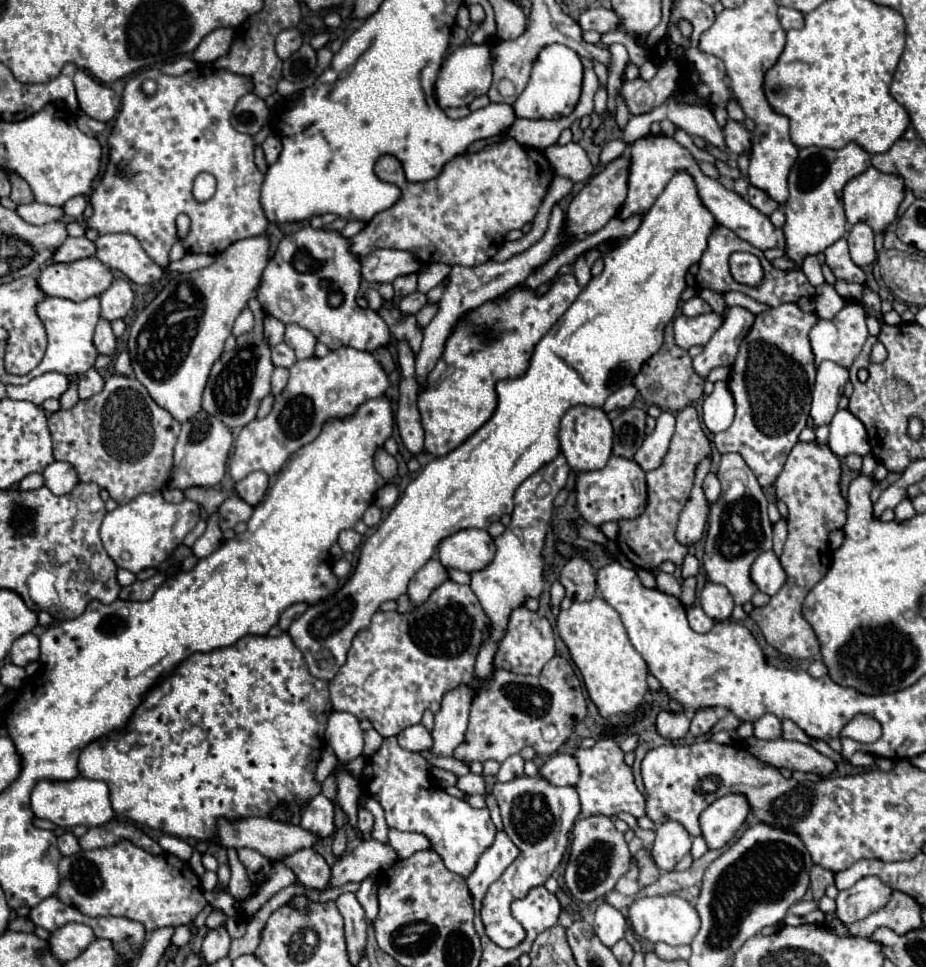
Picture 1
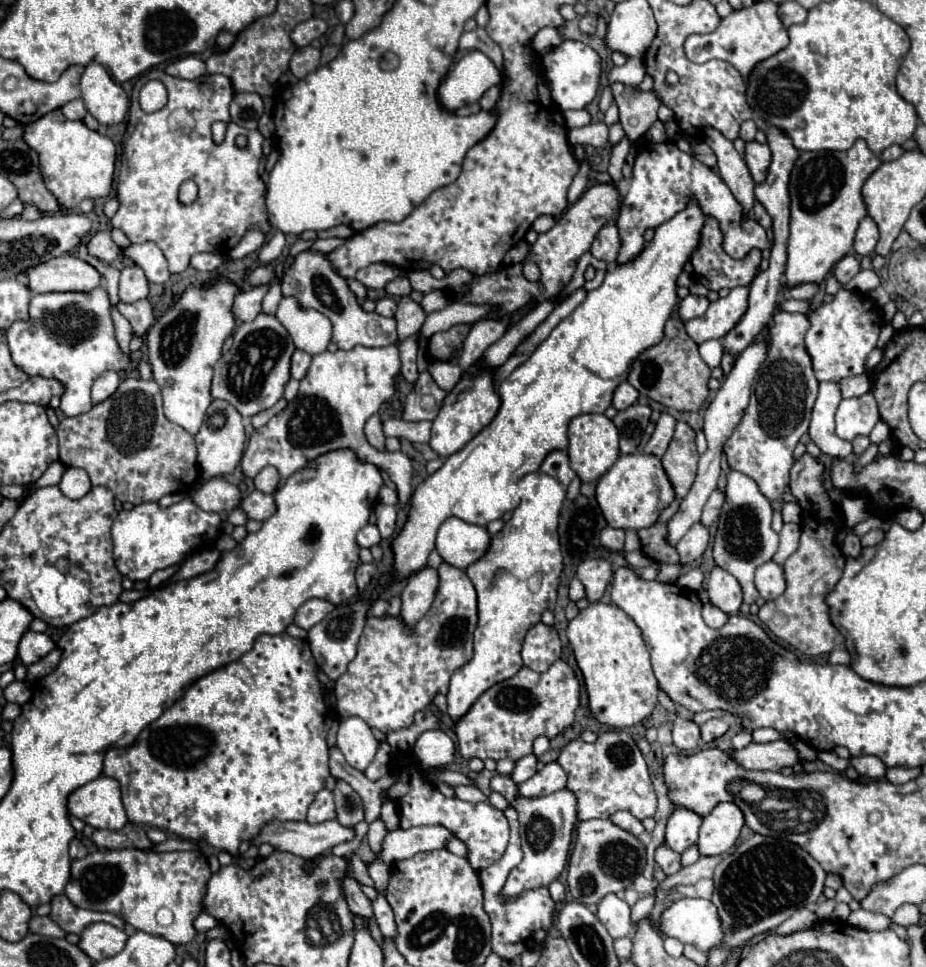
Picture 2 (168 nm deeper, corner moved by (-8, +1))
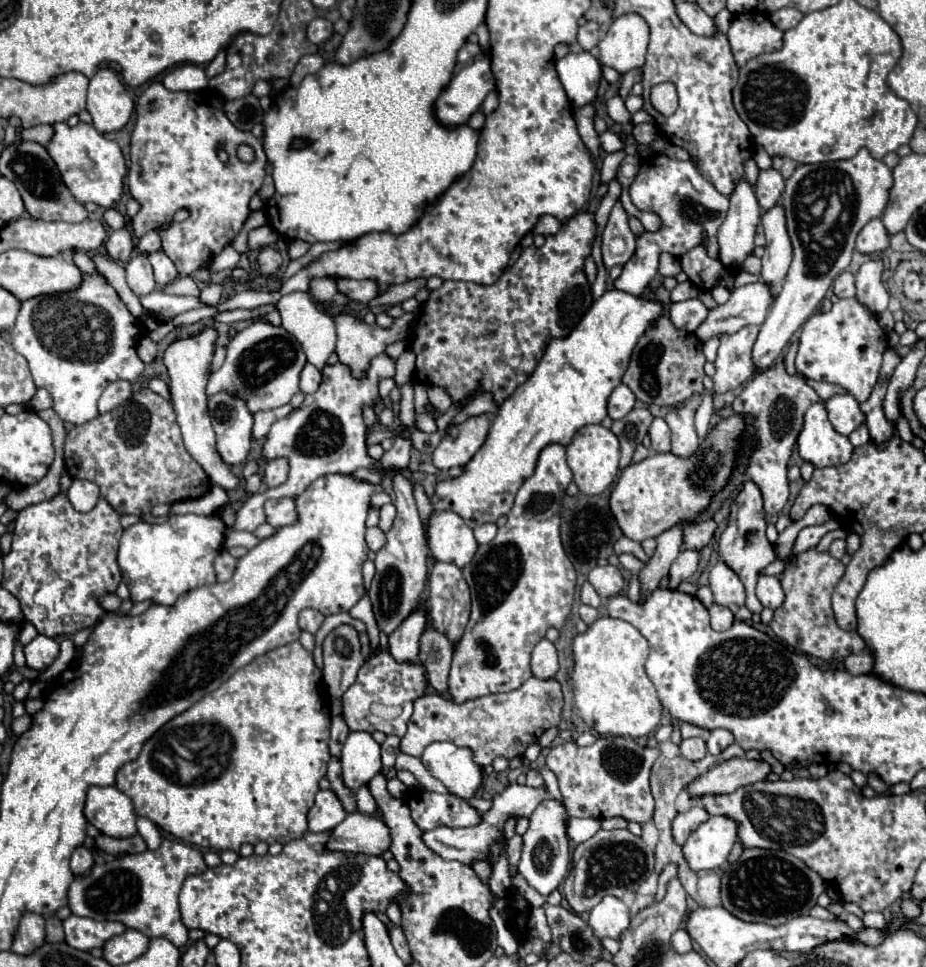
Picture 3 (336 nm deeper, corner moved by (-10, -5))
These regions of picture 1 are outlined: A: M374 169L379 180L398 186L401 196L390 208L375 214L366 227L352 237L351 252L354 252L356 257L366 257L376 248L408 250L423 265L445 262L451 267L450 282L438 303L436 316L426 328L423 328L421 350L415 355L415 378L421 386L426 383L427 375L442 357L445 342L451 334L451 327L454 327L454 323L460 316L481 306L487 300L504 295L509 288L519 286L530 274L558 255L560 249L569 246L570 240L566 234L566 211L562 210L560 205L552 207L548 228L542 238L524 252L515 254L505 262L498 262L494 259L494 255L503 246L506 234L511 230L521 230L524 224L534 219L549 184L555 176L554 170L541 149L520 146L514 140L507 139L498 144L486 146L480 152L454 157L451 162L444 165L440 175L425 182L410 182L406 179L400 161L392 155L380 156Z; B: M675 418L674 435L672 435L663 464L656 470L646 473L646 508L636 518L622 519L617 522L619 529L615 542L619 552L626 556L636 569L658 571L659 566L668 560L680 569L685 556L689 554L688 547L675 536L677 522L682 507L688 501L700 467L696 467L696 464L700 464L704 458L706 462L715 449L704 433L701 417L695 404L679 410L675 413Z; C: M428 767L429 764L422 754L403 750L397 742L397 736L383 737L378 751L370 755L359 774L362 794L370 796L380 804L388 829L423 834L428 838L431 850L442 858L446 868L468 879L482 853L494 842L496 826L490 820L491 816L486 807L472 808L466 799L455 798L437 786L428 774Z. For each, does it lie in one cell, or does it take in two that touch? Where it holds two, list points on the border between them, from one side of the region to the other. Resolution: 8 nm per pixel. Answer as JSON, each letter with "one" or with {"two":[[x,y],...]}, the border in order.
{"A":{"two":[[493,259],[488,259],[477,265],[464,266],[457,264],[451,267]]},"B":"one","C":"one"}

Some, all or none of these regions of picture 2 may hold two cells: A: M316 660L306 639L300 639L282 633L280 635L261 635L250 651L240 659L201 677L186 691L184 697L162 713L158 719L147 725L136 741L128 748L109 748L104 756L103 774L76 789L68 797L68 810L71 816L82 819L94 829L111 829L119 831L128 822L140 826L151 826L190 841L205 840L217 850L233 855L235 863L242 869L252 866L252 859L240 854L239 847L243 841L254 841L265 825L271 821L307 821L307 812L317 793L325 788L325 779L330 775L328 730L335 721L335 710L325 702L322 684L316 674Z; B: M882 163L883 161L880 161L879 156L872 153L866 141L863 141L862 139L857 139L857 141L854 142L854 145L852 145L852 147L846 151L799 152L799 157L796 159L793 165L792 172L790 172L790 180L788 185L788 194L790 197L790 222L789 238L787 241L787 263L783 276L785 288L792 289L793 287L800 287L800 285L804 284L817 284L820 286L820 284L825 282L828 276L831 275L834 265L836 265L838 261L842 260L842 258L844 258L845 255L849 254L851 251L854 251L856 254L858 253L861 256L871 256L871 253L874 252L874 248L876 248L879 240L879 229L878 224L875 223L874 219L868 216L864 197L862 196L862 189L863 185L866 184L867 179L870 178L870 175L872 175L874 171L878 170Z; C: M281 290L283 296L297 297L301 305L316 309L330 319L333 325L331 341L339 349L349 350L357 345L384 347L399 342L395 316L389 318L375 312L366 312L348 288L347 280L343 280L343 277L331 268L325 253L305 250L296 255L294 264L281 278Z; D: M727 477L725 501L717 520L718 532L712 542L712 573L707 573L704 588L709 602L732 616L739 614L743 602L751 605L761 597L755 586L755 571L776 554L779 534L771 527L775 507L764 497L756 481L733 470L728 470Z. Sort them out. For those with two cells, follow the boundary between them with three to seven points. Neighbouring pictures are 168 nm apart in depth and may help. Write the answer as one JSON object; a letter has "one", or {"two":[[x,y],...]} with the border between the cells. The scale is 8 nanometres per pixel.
{"A":{"two":[[102,774],[111,776],[119,785],[123,808],[129,821]]},"B":{"two":[[867,216],[855,228],[852,250]]},"C":"one","D":{"two":[[713,565],[721,566],[735,578],[741,588],[743,601]]}}

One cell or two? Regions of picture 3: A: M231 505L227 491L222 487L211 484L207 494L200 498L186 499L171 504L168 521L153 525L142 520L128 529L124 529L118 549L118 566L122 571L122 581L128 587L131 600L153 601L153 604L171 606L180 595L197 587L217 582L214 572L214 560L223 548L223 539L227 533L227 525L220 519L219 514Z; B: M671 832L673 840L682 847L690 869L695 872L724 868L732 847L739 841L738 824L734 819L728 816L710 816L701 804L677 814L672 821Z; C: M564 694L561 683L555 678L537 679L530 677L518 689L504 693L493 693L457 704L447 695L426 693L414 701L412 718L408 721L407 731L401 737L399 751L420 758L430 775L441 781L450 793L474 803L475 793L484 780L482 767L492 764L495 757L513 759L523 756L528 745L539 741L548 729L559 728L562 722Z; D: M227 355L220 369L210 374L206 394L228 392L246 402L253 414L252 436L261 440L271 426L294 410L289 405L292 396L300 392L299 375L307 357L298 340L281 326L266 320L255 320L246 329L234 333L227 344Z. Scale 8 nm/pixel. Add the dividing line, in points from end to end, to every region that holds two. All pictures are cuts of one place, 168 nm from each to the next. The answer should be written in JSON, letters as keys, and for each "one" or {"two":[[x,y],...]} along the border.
{"A":{"two":[[170,514],[195,513],[218,516]]},"B":{"two":[[710,817],[704,820],[681,846]]},"C":{"two":[[420,757],[430,742],[450,740],[459,746],[465,746],[481,768]]},"D":{"two":[[288,404],[282,404],[268,410],[258,410],[253,414]]}}

